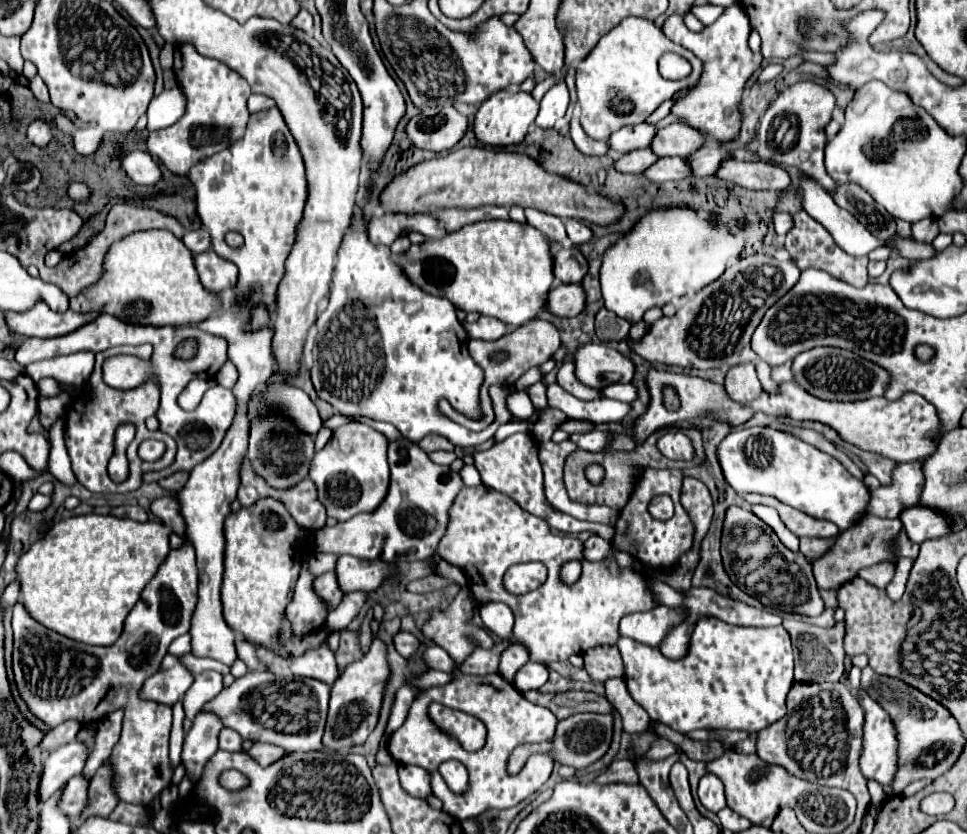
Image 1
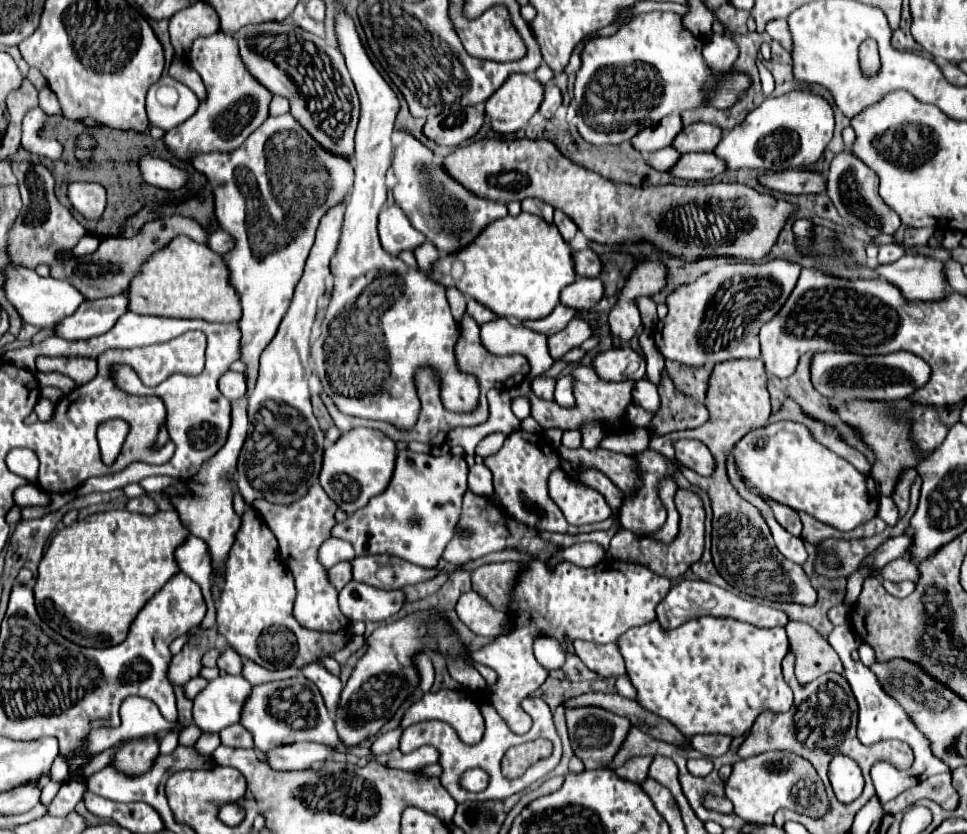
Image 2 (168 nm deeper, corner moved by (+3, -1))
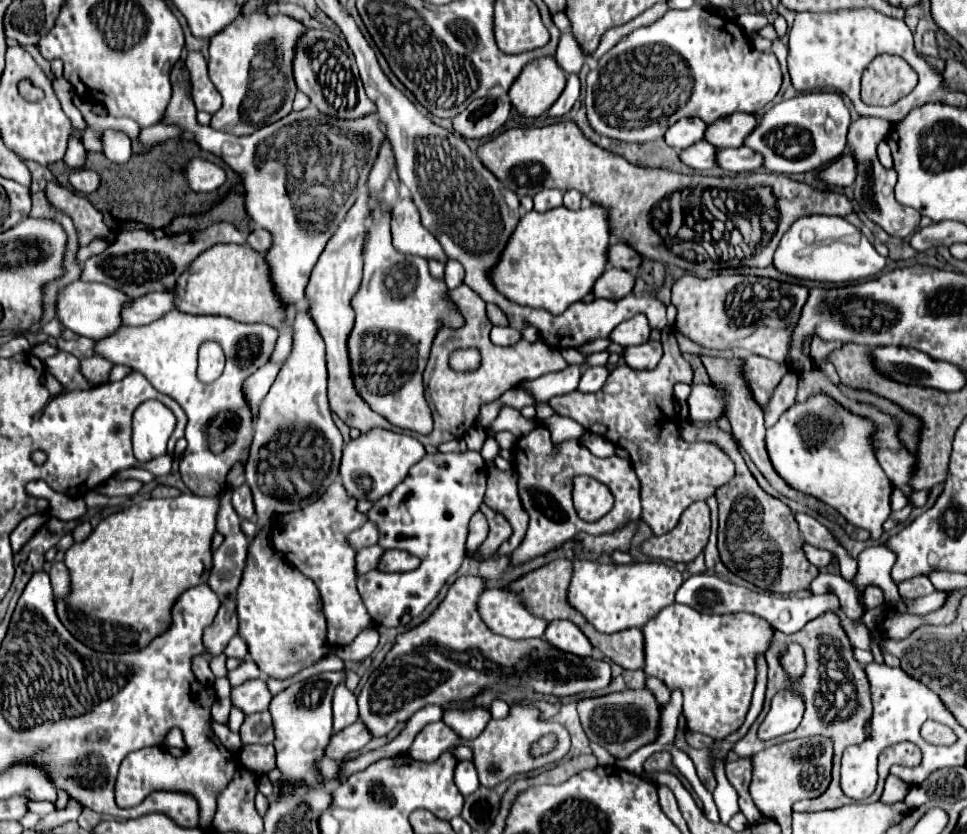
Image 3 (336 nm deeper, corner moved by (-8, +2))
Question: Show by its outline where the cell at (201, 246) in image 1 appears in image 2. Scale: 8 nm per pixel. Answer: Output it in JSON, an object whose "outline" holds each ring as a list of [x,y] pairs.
{"outline":[[[214,231],[212,235],[210,235],[210,239],[208,239],[208,247],[212,249],[212,251],[216,251],[216,253],[228,253],[228,251],[232,251],[232,247],[234,247],[234,243],[232,243],[232,237],[226,233],[226,231]]]}

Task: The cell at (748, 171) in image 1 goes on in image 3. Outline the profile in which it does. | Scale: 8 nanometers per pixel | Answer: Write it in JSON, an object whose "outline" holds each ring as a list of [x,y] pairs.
{"outline":[[[839,156],[837,160],[833,160],[827,168],[823,168],[817,174],[819,180],[823,180],[825,184],[831,186],[849,186],[855,178],[855,160],[853,156]]]}

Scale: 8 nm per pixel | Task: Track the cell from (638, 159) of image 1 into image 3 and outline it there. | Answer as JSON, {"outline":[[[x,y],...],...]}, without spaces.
{"outline":[[[701,140],[699,144],[693,144],[685,150],[681,150],[679,158],[689,168],[693,168],[697,172],[707,172],[707,170],[715,168],[715,146]]]}

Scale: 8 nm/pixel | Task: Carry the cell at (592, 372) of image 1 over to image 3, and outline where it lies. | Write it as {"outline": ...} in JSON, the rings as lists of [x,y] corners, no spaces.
{"outline":[[[645,342],[639,346],[627,346],[623,352],[623,360],[633,370],[653,370],[661,360],[661,342]]]}

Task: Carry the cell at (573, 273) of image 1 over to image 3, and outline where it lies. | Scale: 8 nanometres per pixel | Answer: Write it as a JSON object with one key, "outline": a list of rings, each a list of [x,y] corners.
{"outline":[[[619,242],[619,244],[611,244],[607,248],[607,262],[609,262],[609,266],[633,272],[639,268],[641,256],[633,248],[629,248],[625,242]]]}

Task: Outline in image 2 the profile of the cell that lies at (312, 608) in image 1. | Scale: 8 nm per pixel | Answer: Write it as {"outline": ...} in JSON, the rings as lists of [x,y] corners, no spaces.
{"outline":[[[312,485],[308,495],[298,499],[292,505],[274,505],[264,499],[258,499],[258,501],[254,501],[252,507],[256,511],[260,511],[264,523],[276,535],[278,547],[280,547],[280,557],[282,557],[282,561],[288,563],[288,569],[294,575],[296,591],[298,591],[296,605],[294,605],[294,617],[304,627],[314,629],[314,631],[338,633],[340,629],[346,629],[350,621],[344,617],[344,613],[338,607],[338,591],[336,591],[336,587],[332,587],[326,567],[318,561],[318,549],[326,539],[332,537],[330,531],[336,525],[336,519],[334,519],[334,513],[338,509],[336,503],[332,503],[332,499],[328,499],[328,495],[324,493],[324,489],[320,485]]]}

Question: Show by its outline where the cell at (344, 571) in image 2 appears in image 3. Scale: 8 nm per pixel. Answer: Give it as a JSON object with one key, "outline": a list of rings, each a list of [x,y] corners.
{"outline":[[[371,546],[371,548],[359,550],[357,556],[355,556],[355,562],[357,562],[357,566],[355,566],[355,568],[357,568],[357,574],[365,574],[365,572],[373,570],[373,568],[377,566],[379,556],[381,556],[383,552],[385,552],[385,550],[379,548],[379,546]]]}

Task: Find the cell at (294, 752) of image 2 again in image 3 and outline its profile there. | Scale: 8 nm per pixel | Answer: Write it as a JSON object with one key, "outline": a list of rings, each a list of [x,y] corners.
{"outline":[[[355,722],[351,726],[347,726],[341,732],[335,732],[325,748],[325,756],[333,758],[333,760],[343,760],[349,752],[357,752],[361,750],[367,742],[371,740],[371,734],[367,732],[367,728],[361,722]]]}

